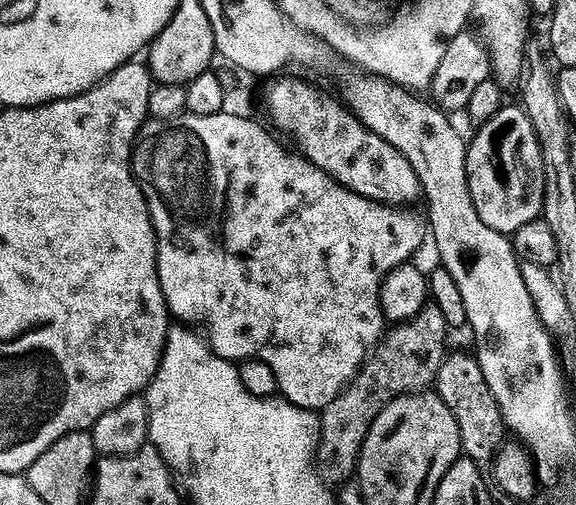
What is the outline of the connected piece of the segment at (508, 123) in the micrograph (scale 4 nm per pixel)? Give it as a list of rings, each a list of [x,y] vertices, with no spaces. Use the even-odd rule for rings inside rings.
[[[505,106],[494,114],[486,123],[479,125],[476,132],[467,141],[466,182],[470,186],[470,198],[474,198],[474,210],[478,210],[478,218],[490,226],[490,230],[498,230],[505,234],[514,234],[526,222],[537,219],[544,210],[544,175],[542,174],[542,150],[538,146],[538,138],[534,134],[534,126],[530,126],[530,118],[526,118],[523,107]]]

